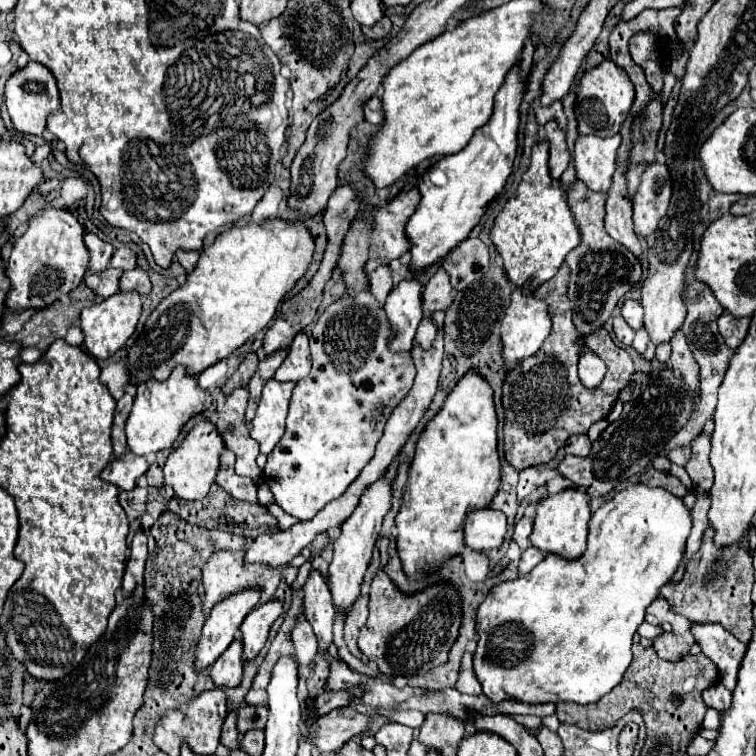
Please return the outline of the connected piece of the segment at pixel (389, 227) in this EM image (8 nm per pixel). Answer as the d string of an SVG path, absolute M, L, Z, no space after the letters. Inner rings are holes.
M418 188L400 192L396 198L378 206L376 212L376 230L370 242L370 258L366 262L366 272L388 264L408 252L408 242L404 236L404 226L420 204Z

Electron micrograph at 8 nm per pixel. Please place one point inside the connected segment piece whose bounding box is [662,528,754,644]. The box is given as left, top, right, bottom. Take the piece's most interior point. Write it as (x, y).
(716, 588)

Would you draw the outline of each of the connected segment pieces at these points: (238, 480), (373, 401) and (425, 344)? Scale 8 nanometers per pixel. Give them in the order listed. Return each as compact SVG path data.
M230 450L222 452L220 470L218 470L218 476L216 476L216 484L222 486L234 500L258 504L256 482L250 480L250 478L246 478L246 476L238 476L234 472L234 452L230 452Z
M368 290L360 292L356 298L342 296L338 302L328 306L314 324L310 336L314 362L312 372L296 384L286 418L286 432L268 456L264 468L264 480L270 486L276 504L298 520L310 520L330 500L346 492L348 484L352 484L352 480L374 456L374 448L382 438L382 428L390 412L412 388L416 370L414 362L410 360L410 352L390 352L386 348L388 336L390 324L386 314Z
M424 316L420 326L418 326L418 330L416 330L416 338L414 340L418 342L420 348L432 348L432 342L436 340L438 332L440 332L440 326L434 324L432 316Z

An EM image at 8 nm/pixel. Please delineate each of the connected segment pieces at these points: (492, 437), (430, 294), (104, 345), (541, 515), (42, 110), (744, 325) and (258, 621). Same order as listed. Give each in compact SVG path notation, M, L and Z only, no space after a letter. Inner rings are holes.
M466 372L416 442L402 508L396 514L398 556L406 576L416 580L434 572L446 558L462 552L464 540L474 550L498 548L506 536L506 516L494 508L486 508L498 492L498 486L500 458L494 392L478 372ZM462 522L464 536L456 532Z
M440 268L424 286L422 312L432 314L436 310L446 310L450 304L452 304L452 286L448 274Z
M118 292L94 306L84 308L80 314L80 326L84 334L84 348L88 350L88 354L98 360L106 360L112 354L116 354L134 334L140 314L142 314L142 300L138 292Z
M564 488L558 494L546 494L538 502L536 518L534 518L534 530L530 534L532 546L526 548L526 552L522 552L518 566L519 574L523 575L530 572L542 560L542 554L560 554L564 558L582 556L587 548L590 516L592 516L590 498L586 496L586 492L582 492L578 488Z
M28 62L26 68L18 70L8 80L8 84L6 84L6 106L8 106L8 114L12 118L12 124L18 132L42 136L46 130L48 116L58 112L58 108L60 108L60 94L58 94L56 80L54 80L52 72L38 62Z
M724 312L718 318L718 330L722 332L726 344L730 348L738 348L742 344L742 340L746 338L746 332L750 328L750 318L742 316L742 318L734 318L728 312Z
M270 600L266 604L256 606L242 622L242 640L244 640L244 660L252 660L266 644L268 630L274 620L284 612L282 600Z

